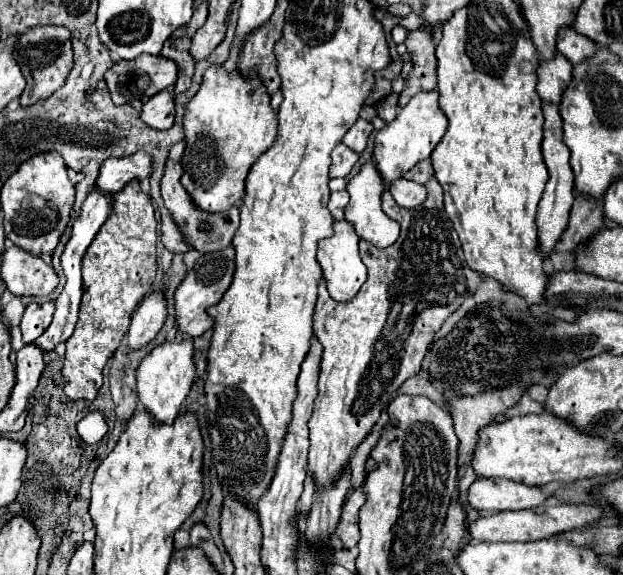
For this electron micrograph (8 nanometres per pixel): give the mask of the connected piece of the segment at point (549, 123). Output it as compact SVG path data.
M543 103L543 115L545 115L545 137L541 143L543 149L543 159L549 169L549 181L543 191L543 197L539 201L539 211L537 211L537 227L539 227L539 245L541 253L549 255L551 247L559 241L559 235L563 233L563 227L567 227L567 215L571 211L571 199L573 199L573 171L569 165L569 149L563 143L563 121L559 115L559 109L555 103Z

